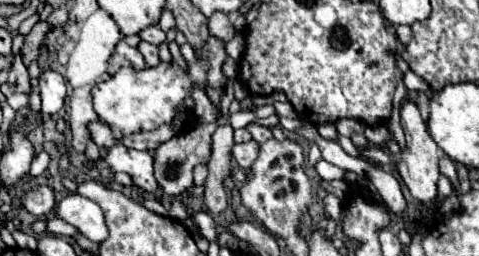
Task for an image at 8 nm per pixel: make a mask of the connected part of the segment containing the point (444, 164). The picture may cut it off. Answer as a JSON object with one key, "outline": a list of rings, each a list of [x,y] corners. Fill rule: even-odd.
{"outline":[[[441,159],[439,169],[441,169],[441,173],[443,173],[443,175],[447,175],[447,177],[451,179],[453,187],[457,189],[457,187],[459,187],[459,179],[457,179],[457,169],[455,169],[455,163],[453,163],[451,159]]]}

